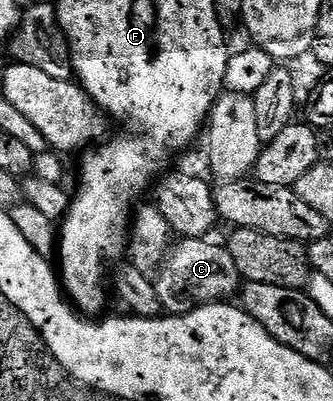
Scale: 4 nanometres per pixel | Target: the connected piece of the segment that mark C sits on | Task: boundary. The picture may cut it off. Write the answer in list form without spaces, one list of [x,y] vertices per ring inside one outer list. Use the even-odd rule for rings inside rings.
[[[182,238],[180,242],[174,249],[173,256],[164,260],[165,268],[160,268],[155,279],[158,295],[168,314],[186,315],[208,303],[232,300],[242,290],[243,278],[228,246],[221,244],[220,247],[217,243],[209,243],[208,238]]]

